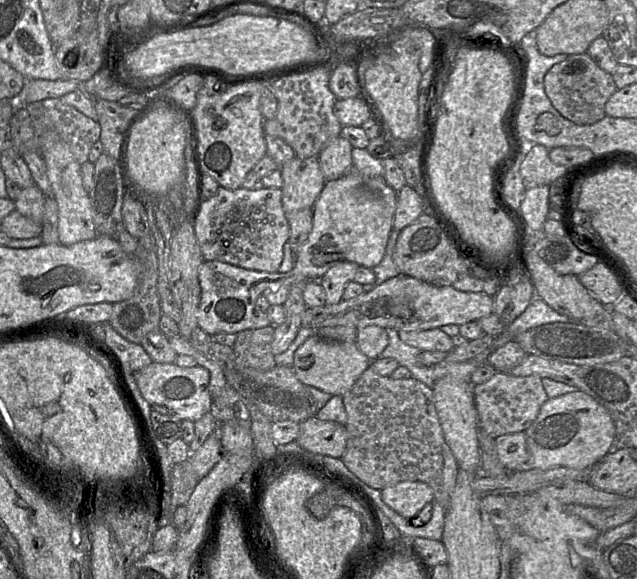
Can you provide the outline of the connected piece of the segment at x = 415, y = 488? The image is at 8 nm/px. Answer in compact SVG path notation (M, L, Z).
M402 481L381 490L383 501L402 517L411 520L423 507L434 501L433 489L422 481Z

